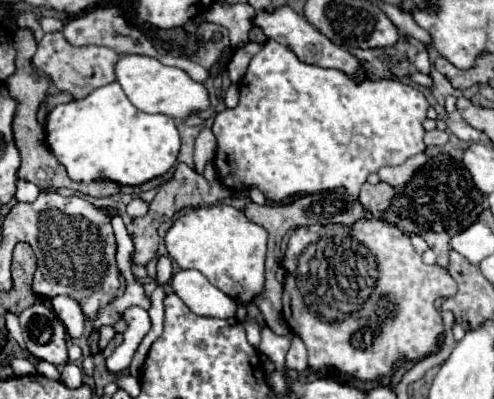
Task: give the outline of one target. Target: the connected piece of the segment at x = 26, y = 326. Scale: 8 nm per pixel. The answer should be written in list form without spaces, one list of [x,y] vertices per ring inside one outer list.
[[[35,303],[27,307],[19,315],[19,323],[31,355],[55,365],[63,365],[67,361],[65,327],[47,305]]]

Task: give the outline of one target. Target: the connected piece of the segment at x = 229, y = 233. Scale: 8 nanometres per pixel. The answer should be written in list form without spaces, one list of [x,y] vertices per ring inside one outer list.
[[[197,207],[179,217],[165,235],[167,253],[181,269],[197,269],[203,273],[217,289],[227,293],[237,303],[251,303],[265,289],[265,253],[267,253],[267,231],[241,213],[235,207]]]

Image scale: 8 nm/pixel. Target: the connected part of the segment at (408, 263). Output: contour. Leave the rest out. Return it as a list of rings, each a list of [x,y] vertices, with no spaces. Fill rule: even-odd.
[[[365,183],[363,189],[361,189],[361,195],[359,195],[359,201],[361,205],[371,213],[369,219],[359,219],[355,221],[353,225],[339,225],[339,223],[329,223],[329,225],[309,225],[309,227],[297,227],[295,233],[289,237],[289,243],[287,243],[287,251],[285,251],[285,271],[287,271],[287,283],[285,283],[285,289],[283,289],[283,315],[285,315],[285,321],[289,325],[289,329],[303,339],[307,351],[309,351],[309,367],[313,369],[321,369],[321,367],[335,367],[339,369],[341,373],[347,373],[347,375],[353,375],[357,379],[363,379],[363,381],[373,381],[373,379],[379,379],[379,377],[385,377],[393,371],[393,365],[397,359],[405,357],[407,361],[419,361],[431,353],[435,353],[441,345],[441,339],[443,339],[443,319],[441,319],[441,313],[435,309],[435,299],[443,297],[443,295],[453,295],[455,293],[455,281],[451,279],[451,275],[447,273],[447,269],[439,267],[439,265],[425,265],[421,255],[415,251],[415,247],[411,245],[411,239],[405,231],[401,231],[397,225],[389,223],[383,215],[389,211],[393,199],[395,199],[397,191],[387,185],[387,183],[377,183],[377,185],[371,185],[371,183]]]

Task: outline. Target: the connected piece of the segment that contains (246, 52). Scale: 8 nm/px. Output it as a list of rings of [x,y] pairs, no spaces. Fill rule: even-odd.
[[[247,43],[245,47],[241,47],[241,49],[235,51],[233,59],[231,59],[229,65],[227,65],[227,73],[229,73],[231,83],[239,83],[239,81],[241,81],[241,77],[243,77],[245,71],[247,71],[247,65],[249,65],[251,57],[253,57],[261,47],[263,47],[263,45],[259,45],[259,43]]]

